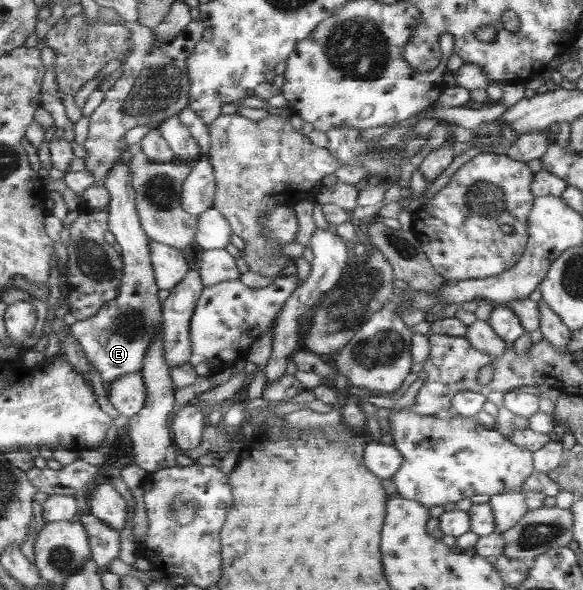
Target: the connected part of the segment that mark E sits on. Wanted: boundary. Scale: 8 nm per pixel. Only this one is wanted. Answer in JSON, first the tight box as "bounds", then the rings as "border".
{"bounds":[71,161,164,383],"border":[[[124,161],[118,163],[105,180],[106,188],[112,192],[110,212],[110,232],[117,239],[117,246],[124,253],[126,262],[125,281],[121,285],[121,295],[99,310],[98,316],[78,320],[71,330],[81,346],[85,348],[90,361],[95,364],[103,382],[114,383],[121,376],[145,370],[151,346],[164,326],[164,302],[159,298],[158,276],[155,275],[152,239],[143,227],[138,210],[137,192],[130,166]]]}

